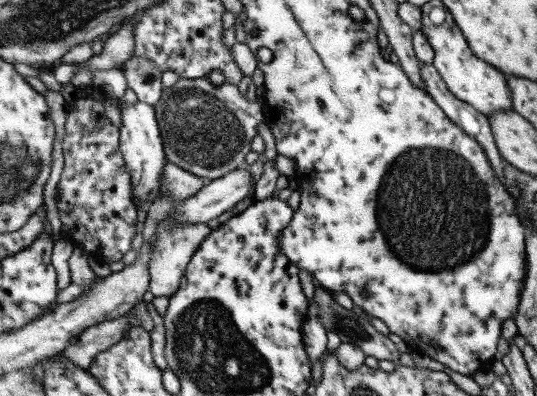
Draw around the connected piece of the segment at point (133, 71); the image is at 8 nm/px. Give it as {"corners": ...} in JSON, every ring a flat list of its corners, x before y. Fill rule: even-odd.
{"corners":[[137,57,127,61,122,74,127,77,129,88,138,95,140,102,157,105,163,96,163,72,154,60]]}

